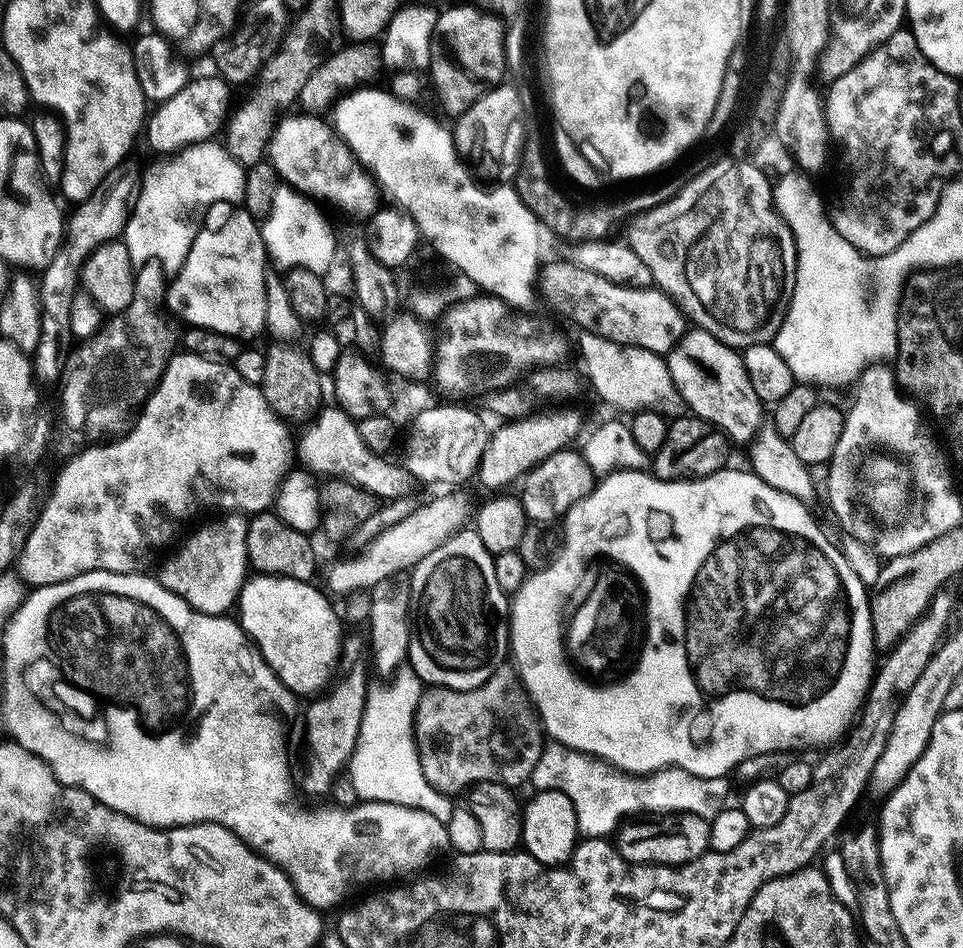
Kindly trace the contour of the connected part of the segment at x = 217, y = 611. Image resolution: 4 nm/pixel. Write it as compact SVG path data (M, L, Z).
M224 514L221 520L212 520L204 524L184 545L173 560L165 559L159 565L158 579L163 588L178 594L194 610L211 616L222 616L229 611L228 607L235 605L240 598L240 589L244 587L246 577L250 572L248 555L246 554L246 530L249 517L244 514Z

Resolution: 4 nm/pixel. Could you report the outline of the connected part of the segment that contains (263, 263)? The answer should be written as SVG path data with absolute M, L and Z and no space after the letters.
M247 210L236 211L240 212L234 213L225 224L193 235L186 262L167 285L166 308L185 320L185 325L245 338L265 331L266 270L270 257L264 251L257 217Z

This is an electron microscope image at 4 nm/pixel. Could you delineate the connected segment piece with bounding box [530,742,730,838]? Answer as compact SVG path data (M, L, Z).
M548 742L538 758L538 766L534 766L530 784L536 792L564 792L566 798L574 802L576 826L581 837L608 838L616 827L619 829L625 823L623 820L627 816L635 812L672 812L701 816L710 822L726 807L727 800L724 799L728 796L728 782L728 776L706 778L681 768L661 768L651 774L621 772L604 760L568 748L565 744Z

